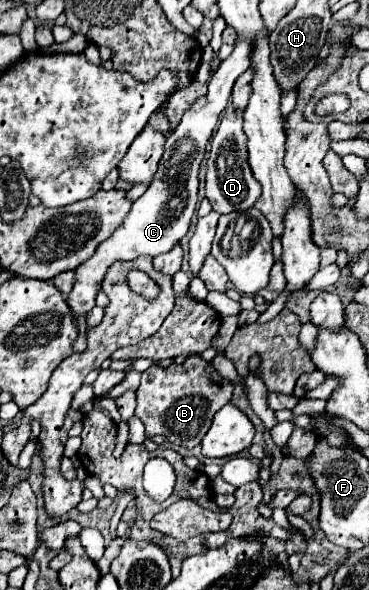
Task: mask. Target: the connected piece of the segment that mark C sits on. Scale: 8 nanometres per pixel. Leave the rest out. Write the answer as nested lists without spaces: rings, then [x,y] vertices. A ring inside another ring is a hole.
[[[247,41],[235,43],[235,51],[227,59],[223,59],[219,69],[211,75],[209,93],[205,97],[197,99],[185,111],[181,123],[167,137],[165,153],[159,161],[159,169],[157,169],[153,183],[133,203],[123,225],[97,247],[95,255],[87,263],[77,267],[75,287],[67,295],[67,303],[73,309],[75,317],[81,313],[89,313],[93,309],[97,289],[103,281],[107,267],[113,261],[117,261],[117,259],[131,261],[131,259],[137,259],[139,255],[155,257],[155,255],[167,253],[175,243],[179,243],[183,239],[183,235],[189,229],[195,205],[197,205],[197,187],[199,187],[197,175],[199,175],[199,163],[203,161],[203,155],[205,155],[205,145],[211,139],[211,135],[219,123],[219,115],[231,97],[231,87],[233,87],[235,79],[243,71],[249,69],[249,59],[251,59],[251,43],[247,43]]]

